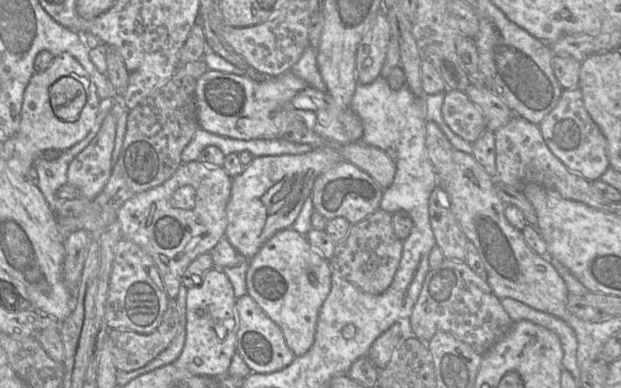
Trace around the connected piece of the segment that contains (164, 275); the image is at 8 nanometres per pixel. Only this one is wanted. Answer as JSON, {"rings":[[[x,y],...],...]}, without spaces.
{"rings":[[[200,160],[182,163],[162,185],[141,192],[125,201],[117,212],[122,236],[138,244],[154,260],[169,298],[175,299],[181,277],[199,255],[209,253],[225,236],[226,207],[231,196],[232,177],[221,166],[209,166]]]}

